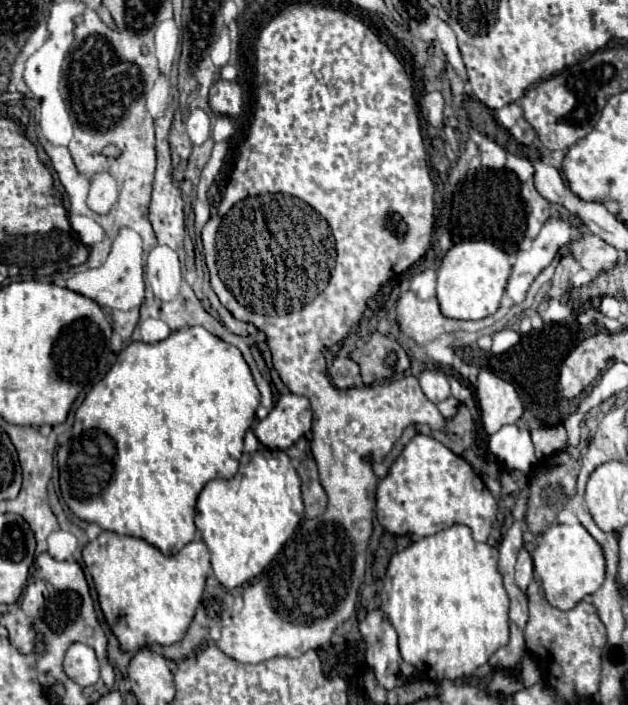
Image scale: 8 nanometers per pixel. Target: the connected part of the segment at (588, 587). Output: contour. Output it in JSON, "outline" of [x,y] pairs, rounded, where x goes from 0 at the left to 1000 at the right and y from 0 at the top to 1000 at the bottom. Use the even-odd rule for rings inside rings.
{"outline":[[[881,743],[861,760],[849,783],[852,814],[858,814],[868,848],[890,865],[909,865],[932,845],[954,837],[963,823],[963,791],[957,774],[925,743]]]}

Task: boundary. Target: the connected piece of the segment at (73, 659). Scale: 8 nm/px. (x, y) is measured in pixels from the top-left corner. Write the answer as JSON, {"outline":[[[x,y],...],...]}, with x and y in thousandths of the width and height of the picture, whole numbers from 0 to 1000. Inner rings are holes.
{"outline":[[[129,913],[110,916],[110,922],[104,925],[100,950],[126,973],[148,973],[148,967],[154,967],[158,962],[154,930],[148,928],[148,922],[142,922],[142,916]]]}

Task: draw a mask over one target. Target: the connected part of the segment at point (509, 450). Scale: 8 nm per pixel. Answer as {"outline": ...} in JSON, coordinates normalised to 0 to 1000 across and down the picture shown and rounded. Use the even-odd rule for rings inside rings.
{"outline":[[[823,601],[801,604],[779,621],[779,638],[811,664],[830,667],[842,672],[855,658],[849,627],[839,607],[826,607]]]}

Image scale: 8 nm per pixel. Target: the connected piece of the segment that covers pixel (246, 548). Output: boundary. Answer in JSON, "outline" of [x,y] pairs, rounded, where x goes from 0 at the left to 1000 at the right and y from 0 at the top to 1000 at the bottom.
{"outline":[[[409,638],[384,647],[381,670],[368,681],[336,681],[314,706],[311,746],[336,783],[346,823],[371,837],[428,809],[428,797],[482,738],[479,681],[451,638]]]}

